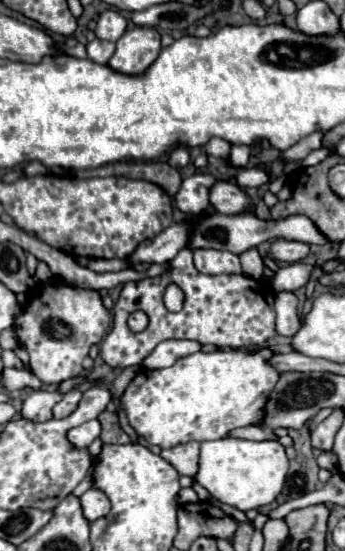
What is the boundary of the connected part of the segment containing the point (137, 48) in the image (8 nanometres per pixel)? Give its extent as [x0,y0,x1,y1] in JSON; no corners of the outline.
[108,27,160,75]

